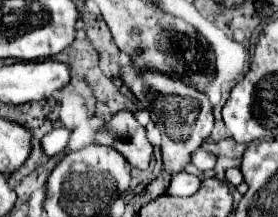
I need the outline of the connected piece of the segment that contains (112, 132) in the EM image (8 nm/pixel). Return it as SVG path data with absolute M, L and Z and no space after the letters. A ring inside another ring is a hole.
M126 110L114 114L112 120L100 128L96 142L112 146L138 170L146 170L152 160L154 148L146 138L146 128L138 124L132 112Z

